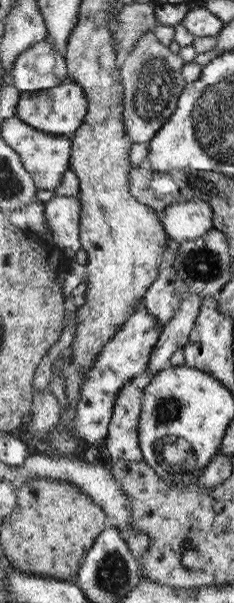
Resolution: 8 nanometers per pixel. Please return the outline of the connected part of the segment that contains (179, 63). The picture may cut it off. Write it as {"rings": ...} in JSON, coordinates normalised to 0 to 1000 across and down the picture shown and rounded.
{"rings":[[[645,50],[628,60],[611,60],[607,66],[615,73],[594,73],[573,86],[521,101],[521,126],[538,144],[530,204],[543,206],[547,226],[568,239],[645,237],[671,227],[679,214],[748,186],[774,153],[799,139],[774,124],[782,109],[799,103],[774,93],[739,90],[718,76],[684,71],[658,50]]]}

